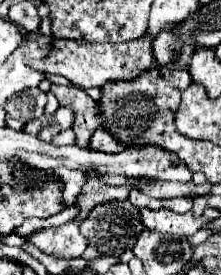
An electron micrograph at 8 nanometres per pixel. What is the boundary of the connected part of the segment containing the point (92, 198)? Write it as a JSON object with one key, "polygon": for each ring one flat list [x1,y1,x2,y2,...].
{"polygon":[[88,173,88,181,86,185,82,187,82,193,78,195,76,203,80,205,80,215,78,215,78,221,82,221,86,217,86,213,90,213,94,209,94,205,98,203,106,203,106,201,124,201,128,199,128,191,130,187,112,187,112,185,106,185,98,179,98,173]]}

